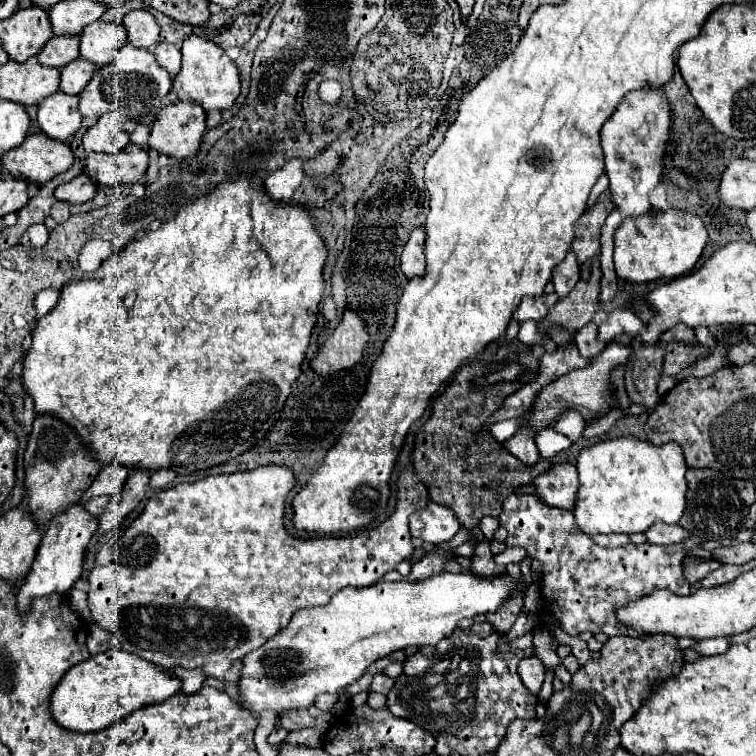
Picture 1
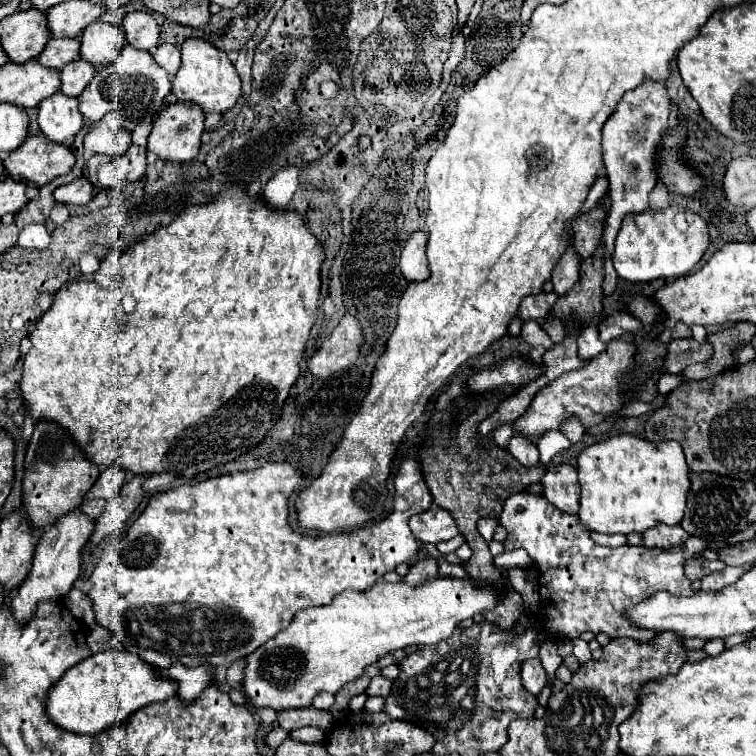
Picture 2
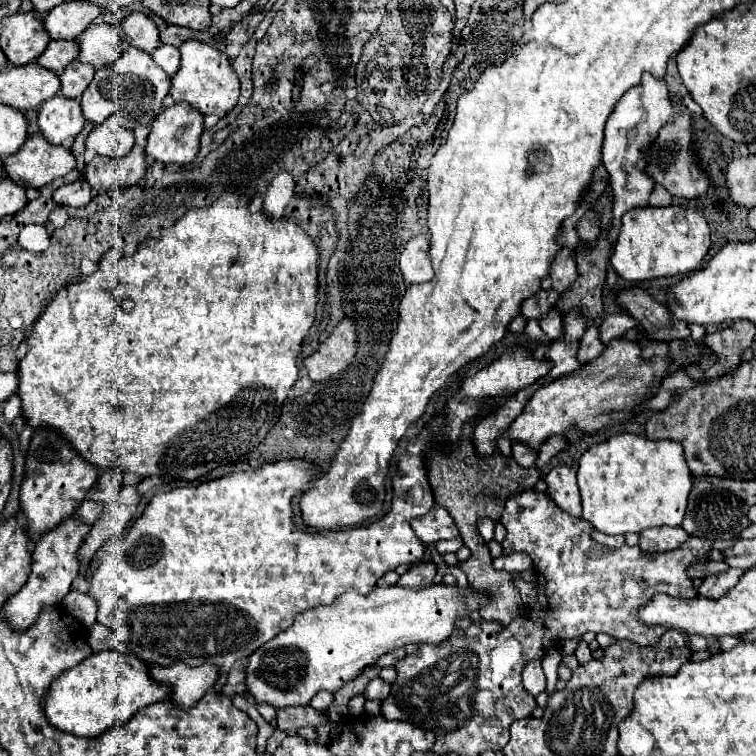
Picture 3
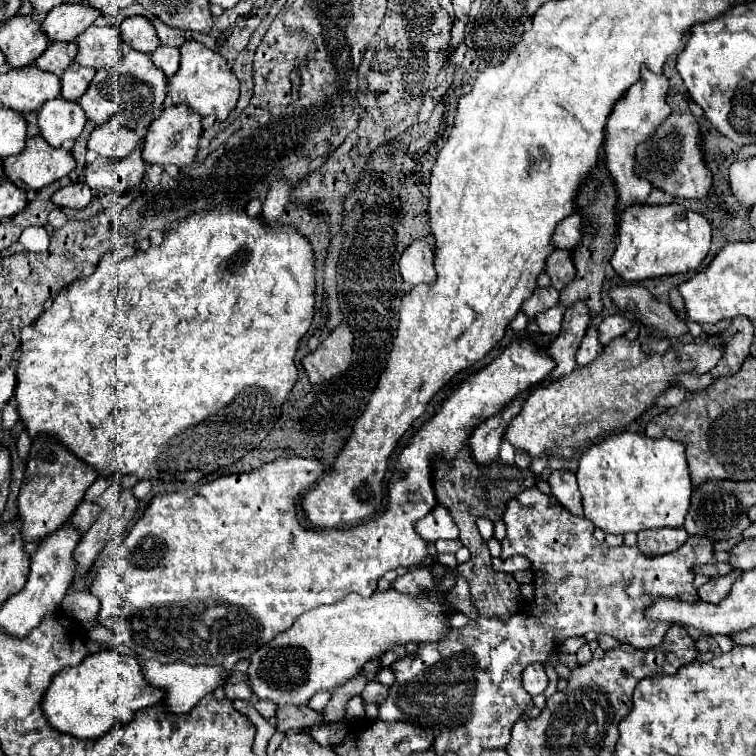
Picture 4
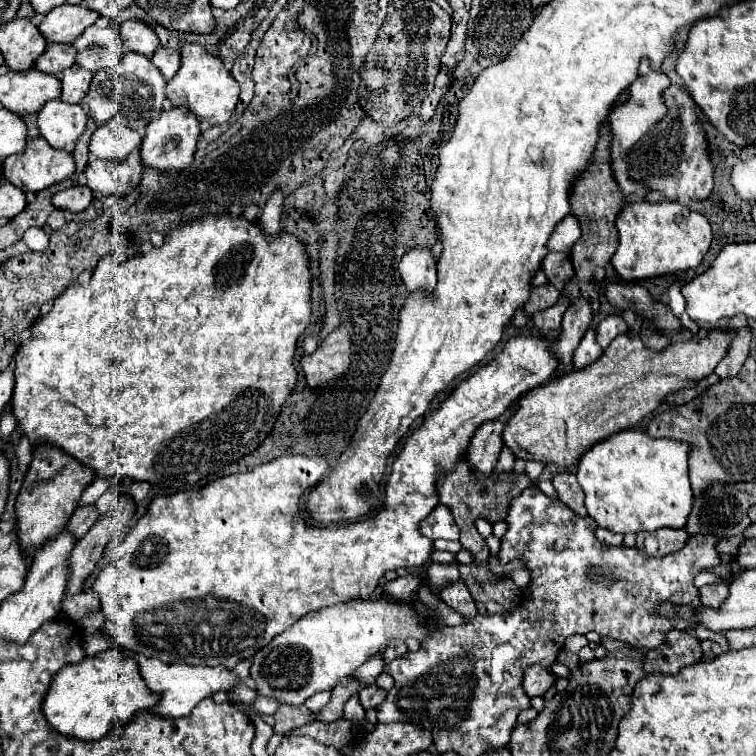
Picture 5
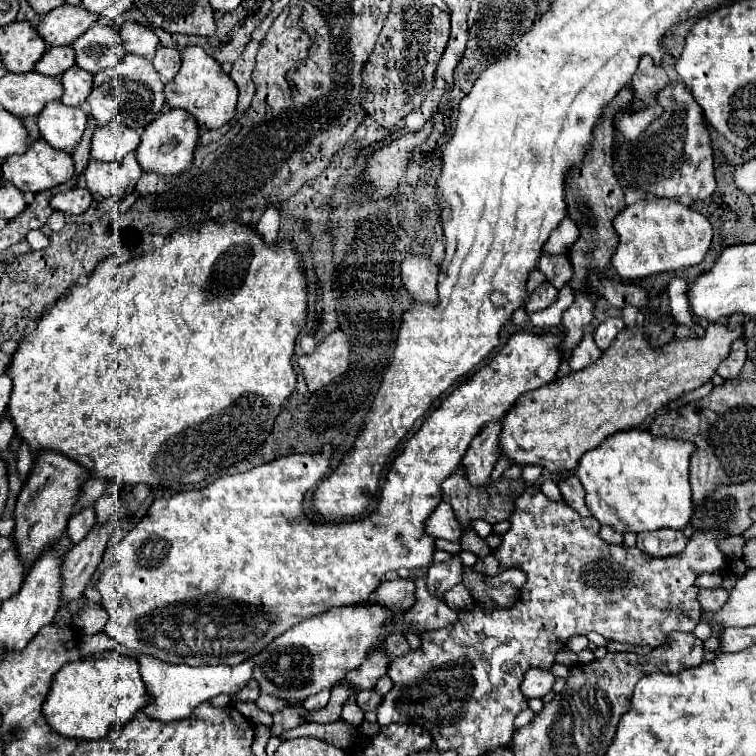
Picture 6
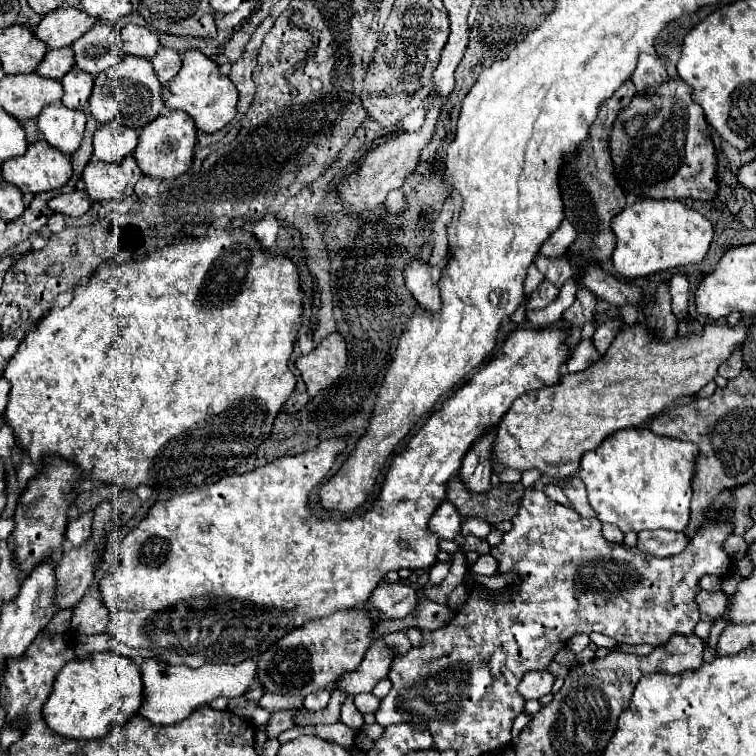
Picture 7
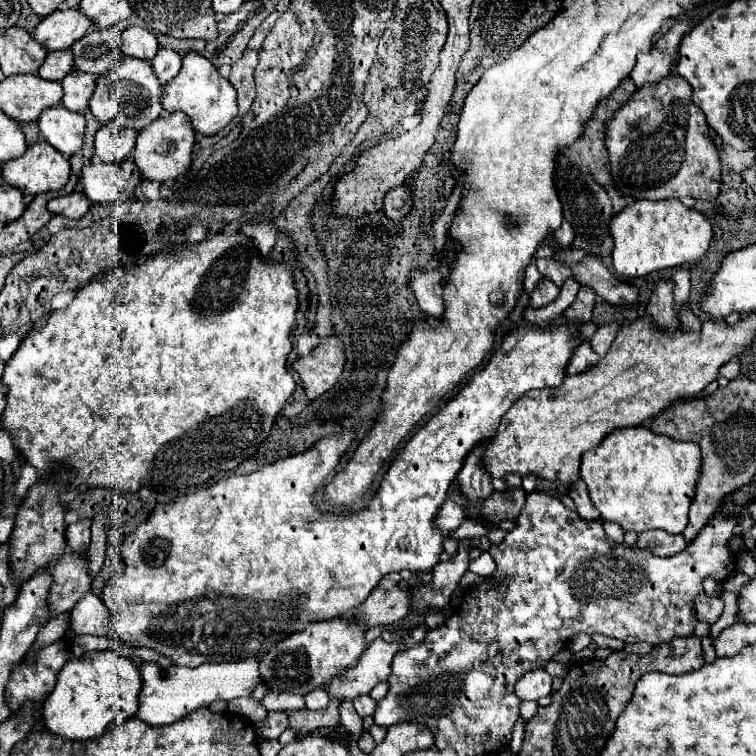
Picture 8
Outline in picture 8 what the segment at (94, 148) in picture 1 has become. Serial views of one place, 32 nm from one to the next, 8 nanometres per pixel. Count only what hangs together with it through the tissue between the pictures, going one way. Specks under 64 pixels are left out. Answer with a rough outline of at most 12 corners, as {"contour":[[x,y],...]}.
{"contour":[[110,124],[96,132],[96,156],[124,162],[134,150],[136,130]]}

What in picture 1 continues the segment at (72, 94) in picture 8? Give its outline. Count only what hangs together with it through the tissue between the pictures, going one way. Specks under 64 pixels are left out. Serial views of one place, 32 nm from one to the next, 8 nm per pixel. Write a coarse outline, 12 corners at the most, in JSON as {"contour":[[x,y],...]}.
{"contour":[[84,58],[62,68],[60,90],[80,94],[96,66]]}

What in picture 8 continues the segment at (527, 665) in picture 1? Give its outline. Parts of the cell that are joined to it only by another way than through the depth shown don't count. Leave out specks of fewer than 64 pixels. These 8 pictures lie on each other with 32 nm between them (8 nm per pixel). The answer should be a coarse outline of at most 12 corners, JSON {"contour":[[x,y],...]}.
{"contour":[[532,670],[516,682],[516,696],[550,696],[552,676]]}

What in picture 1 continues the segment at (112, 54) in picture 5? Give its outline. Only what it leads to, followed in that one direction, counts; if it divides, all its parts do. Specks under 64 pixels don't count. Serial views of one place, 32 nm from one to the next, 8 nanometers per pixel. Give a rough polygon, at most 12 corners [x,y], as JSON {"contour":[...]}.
{"contour":[[96,20],[82,30],[80,56],[98,68],[126,44],[124,26]]}

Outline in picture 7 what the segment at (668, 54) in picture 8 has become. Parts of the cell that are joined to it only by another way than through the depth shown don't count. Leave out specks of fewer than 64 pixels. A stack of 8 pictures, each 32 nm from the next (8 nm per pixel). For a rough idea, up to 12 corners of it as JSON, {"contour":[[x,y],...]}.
{"contour":[[640,54],[632,82],[638,94],[668,80],[662,56]]}

